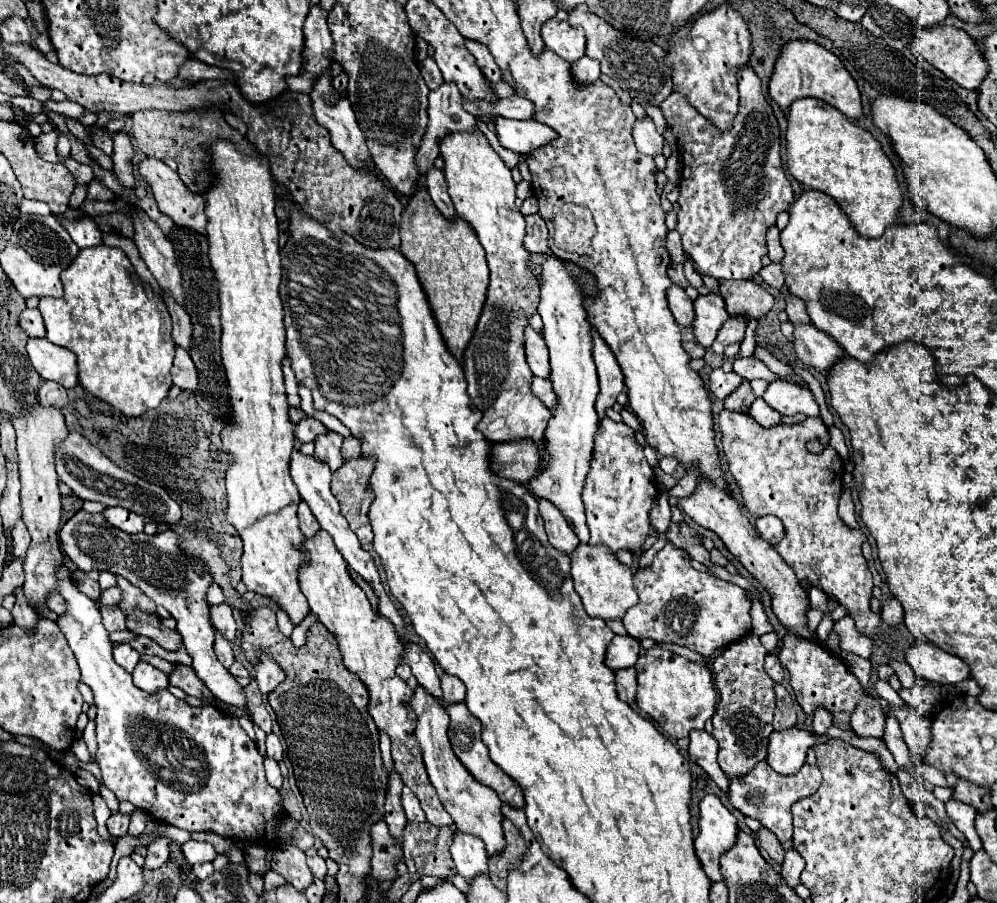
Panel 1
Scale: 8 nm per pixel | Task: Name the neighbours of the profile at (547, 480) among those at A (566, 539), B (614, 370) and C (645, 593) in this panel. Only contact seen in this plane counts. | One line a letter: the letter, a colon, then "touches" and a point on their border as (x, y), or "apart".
A: touches (563, 516)
B: touches (596, 374)
C: apart

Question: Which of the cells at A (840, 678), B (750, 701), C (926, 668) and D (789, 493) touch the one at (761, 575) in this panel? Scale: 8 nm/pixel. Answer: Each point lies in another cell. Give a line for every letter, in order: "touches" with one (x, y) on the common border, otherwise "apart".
A: touches (803, 638)
B: apart
C: apart
D: touches (787, 564)

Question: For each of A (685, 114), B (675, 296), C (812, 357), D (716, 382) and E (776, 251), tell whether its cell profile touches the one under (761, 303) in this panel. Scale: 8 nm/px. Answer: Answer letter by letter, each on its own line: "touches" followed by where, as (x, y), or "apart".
A: touches (736, 279)
B: apart
C: apart
D: apart
E: apart

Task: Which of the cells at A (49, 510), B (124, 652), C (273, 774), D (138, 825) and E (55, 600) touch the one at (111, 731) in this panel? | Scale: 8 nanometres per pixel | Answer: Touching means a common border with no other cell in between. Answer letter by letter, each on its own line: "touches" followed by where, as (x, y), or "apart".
A: touches (55, 574)
B: touches (117, 662)
C: touches (266, 779)
D: touches (142, 810)
E: touches (64, 600)

